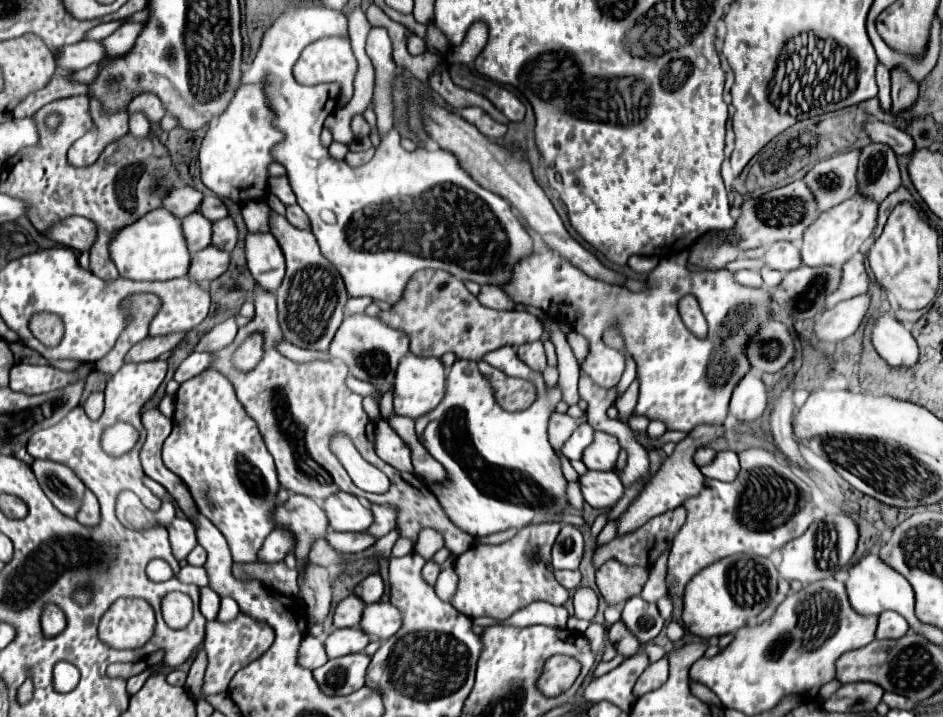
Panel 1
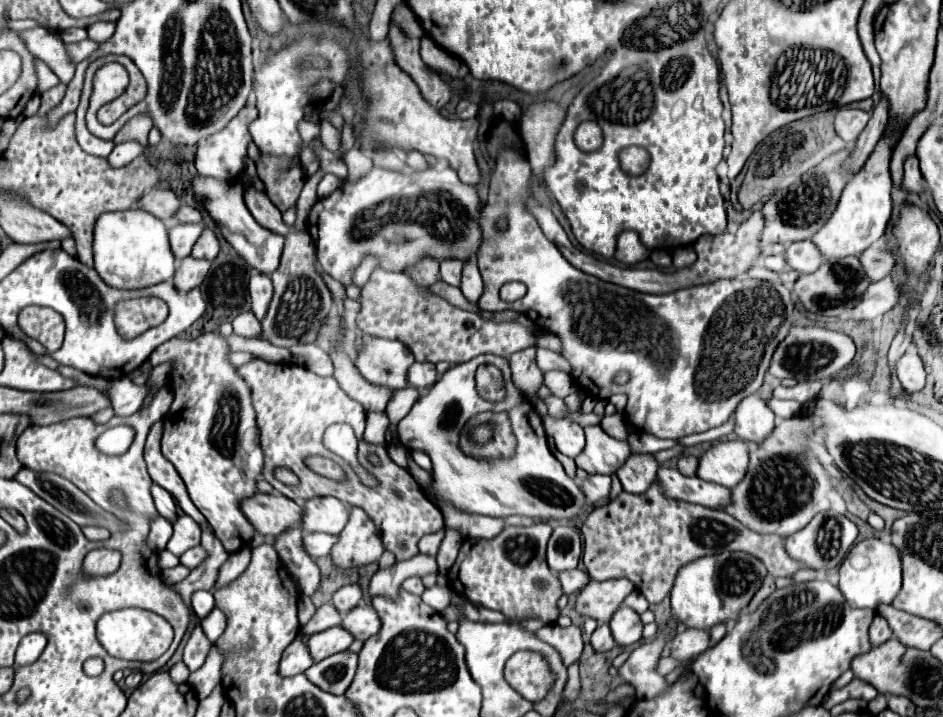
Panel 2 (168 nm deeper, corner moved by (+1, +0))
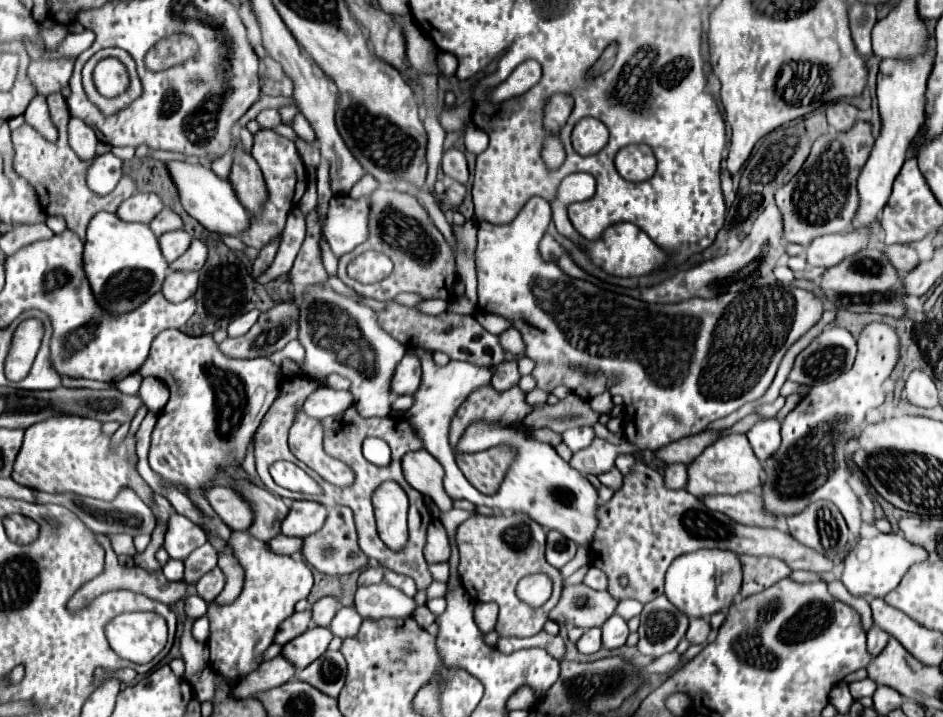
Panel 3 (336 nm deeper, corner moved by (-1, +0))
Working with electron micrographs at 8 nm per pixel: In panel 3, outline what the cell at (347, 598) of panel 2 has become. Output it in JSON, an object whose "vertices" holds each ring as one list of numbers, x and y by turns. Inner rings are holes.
{"vertices":[[326,596,322,600,318,600,314,606,312,606,312,612,314,612,314,622,318,626,328,626,330,620,336,616,340,608,340,598,336,596]]}

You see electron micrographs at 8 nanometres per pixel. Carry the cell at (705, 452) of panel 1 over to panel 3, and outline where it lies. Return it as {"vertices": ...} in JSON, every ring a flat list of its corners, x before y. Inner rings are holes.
{"vertices":[[670,464,664,472,666,484,670,488,686,488,688,484,688,464]]}

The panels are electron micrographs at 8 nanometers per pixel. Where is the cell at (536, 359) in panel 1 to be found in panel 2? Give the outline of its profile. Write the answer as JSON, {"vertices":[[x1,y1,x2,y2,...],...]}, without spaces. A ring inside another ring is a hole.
{"vertices":[[526,348,526,350,520,350,520,352,512,354,508,362,510,362,510,372,512,372,512,382,516,384,516,388,520,388,522,392,526,392,526,394,530,394,534,398,534,402,538,406,538,414,544,416,544,414,548,414,546,406,536,396,536,390,542,384,542,372,536,366,534,356,536,356,536,350]]}

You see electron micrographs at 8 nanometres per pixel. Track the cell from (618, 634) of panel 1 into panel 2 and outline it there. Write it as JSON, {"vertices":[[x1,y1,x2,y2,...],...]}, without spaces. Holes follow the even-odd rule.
{"vertices":[[602,624,594,630,594,634,590,636,590,644,596,652,608,652,614,648,614,638,610,634,610,628,608,624]]}

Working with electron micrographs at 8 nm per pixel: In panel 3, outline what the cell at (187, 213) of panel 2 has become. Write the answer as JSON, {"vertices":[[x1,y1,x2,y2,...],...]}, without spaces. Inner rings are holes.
{"vertices":[[164,208,164,212,162,212,162,214,158,214,158,216,150,222,150,228,154,230,154,234,156,234,156,236,162,236,164,232,184,228,184,222,182,222,182,218,180,218,174,210]]}

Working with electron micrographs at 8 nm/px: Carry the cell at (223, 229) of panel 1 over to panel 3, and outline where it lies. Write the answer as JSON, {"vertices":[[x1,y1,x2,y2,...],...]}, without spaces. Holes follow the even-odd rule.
{"vertices":[[192,240,190,248,170,264,172,270,184,270,184,272,190,272,190,270,200,270,204,264,206,264,206,258,208,258,208,246,202,242,202,240]]}

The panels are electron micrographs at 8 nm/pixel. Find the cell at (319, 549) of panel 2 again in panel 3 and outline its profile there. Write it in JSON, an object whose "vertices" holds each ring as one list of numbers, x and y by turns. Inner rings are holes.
{"vertices":[[280,536,278,540,272,540,270,542,270,548,278,554,288,554,288,556,294,556,294,554,300,554,302,552,302,546,304,546,304,540,302,538,292,538,292,536]]}

